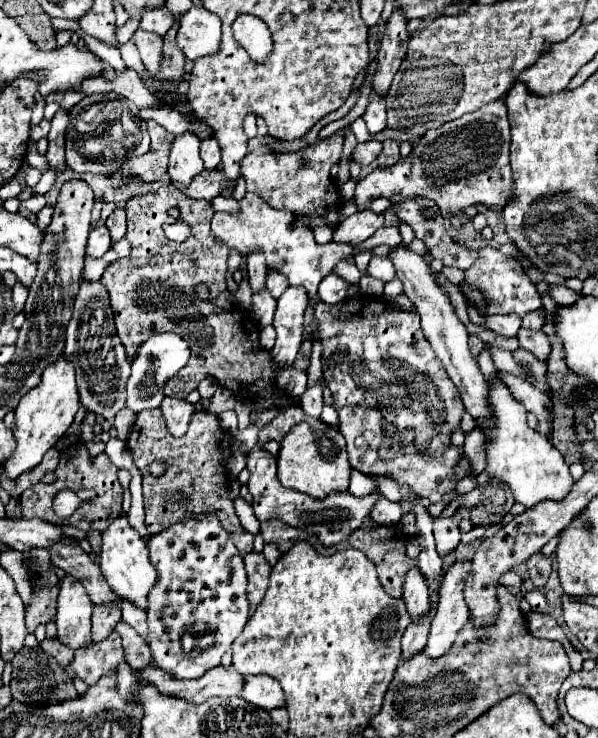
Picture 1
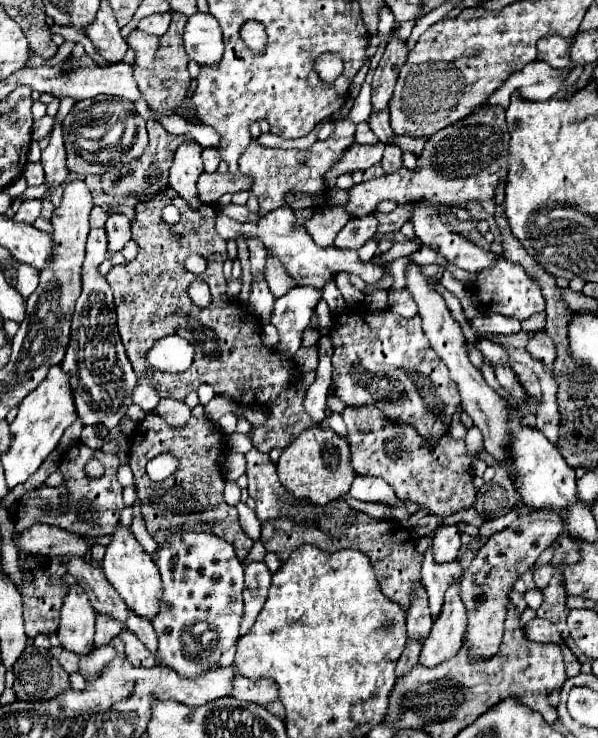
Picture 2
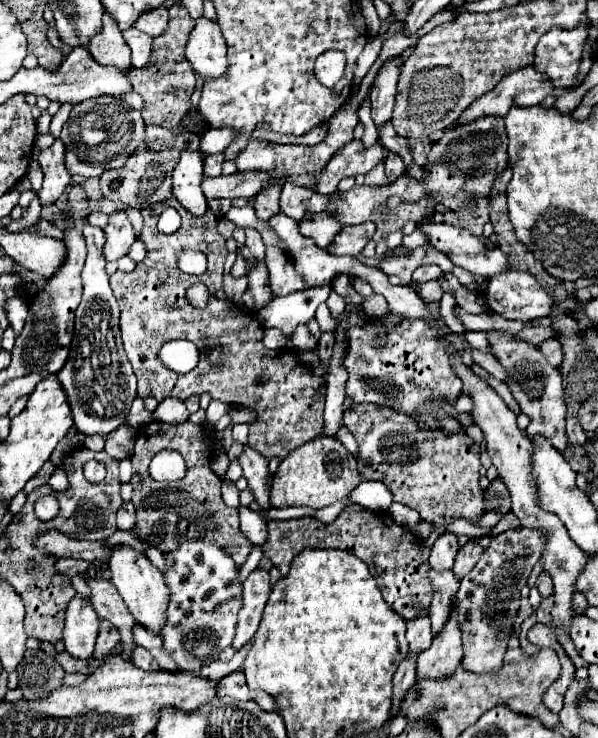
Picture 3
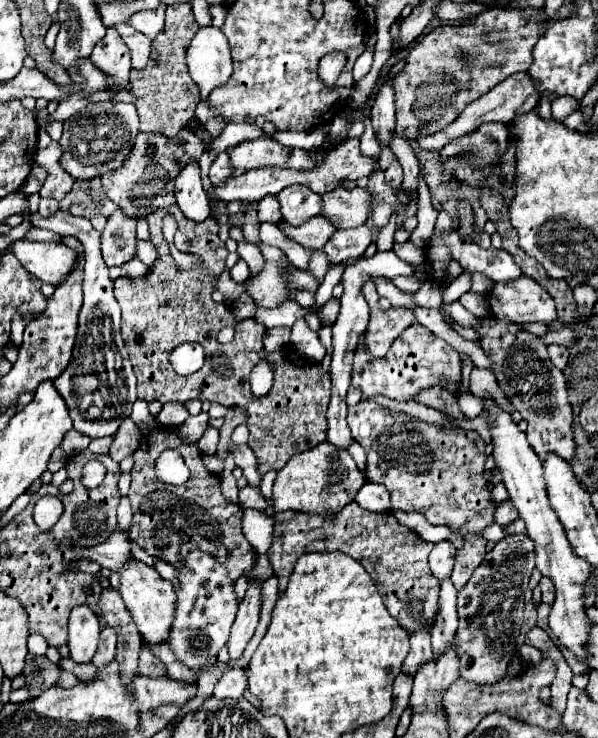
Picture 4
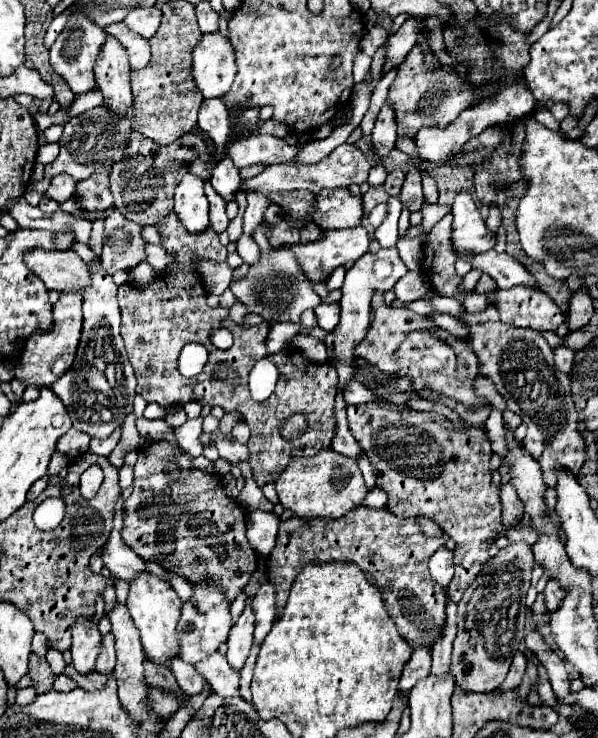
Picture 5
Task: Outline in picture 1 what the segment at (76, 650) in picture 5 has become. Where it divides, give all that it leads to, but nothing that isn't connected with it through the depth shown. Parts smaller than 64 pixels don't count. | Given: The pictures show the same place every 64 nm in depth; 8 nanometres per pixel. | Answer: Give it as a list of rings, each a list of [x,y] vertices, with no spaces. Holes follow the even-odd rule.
[[[66,574],[60,580],[58,610],[56,610],[56,626],[60,642],[68,644],[70,648],[82,648],[90,644],[92,642],[90,614],[92,602],[84,592],[84,586],[80,584],[80,580]]]

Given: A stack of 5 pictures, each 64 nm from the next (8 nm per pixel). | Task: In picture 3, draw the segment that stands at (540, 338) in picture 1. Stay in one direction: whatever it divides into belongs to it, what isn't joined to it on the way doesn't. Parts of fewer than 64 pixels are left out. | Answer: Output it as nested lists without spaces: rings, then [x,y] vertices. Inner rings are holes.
[[[556,338],[544,340],[542,344],[538,344],[538,350],[544,354],[544,358],[546,358],[552,366],[556,366],[556,368],[560,366],[564,352],[562,352],[562,346],[560,346],[560,342],[558,342]]]

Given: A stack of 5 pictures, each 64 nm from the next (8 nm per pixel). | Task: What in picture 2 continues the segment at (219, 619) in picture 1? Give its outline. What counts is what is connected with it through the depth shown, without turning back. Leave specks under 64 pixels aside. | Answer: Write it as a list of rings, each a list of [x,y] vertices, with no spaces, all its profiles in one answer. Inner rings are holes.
[[[176,530],[166,536],[156,550],[156,566],[162,576],[162,598],[158,614],[152,618],[158,636],[158,660],[178,672],[182,678],[194,678],[216,666],[222,652],[232,648],[240,636],[240,620],[244,614],[244,564],[238,560],[234,546],[214,532]]]

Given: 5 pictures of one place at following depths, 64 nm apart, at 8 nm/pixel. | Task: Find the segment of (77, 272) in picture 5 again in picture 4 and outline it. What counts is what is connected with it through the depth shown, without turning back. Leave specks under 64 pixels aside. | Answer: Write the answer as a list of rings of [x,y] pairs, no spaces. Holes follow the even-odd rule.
[[[26,238],[10,242],[8,252],[12,252],[32,276],[52,286],[68,274],[72,258],[76,258],[76,252],[62,242],[30,242]]]

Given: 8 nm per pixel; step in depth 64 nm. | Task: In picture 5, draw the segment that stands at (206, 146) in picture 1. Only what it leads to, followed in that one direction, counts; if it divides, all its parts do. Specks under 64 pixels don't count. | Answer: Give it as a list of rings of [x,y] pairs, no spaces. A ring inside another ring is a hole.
[[[224,156],[214,168],[212,168],[212,178],[210,178],[214,190],[228,202],[228,196],[236,192],[236,184],[240,184],[240,174],[238,168],[232,164],[228,156]]]

